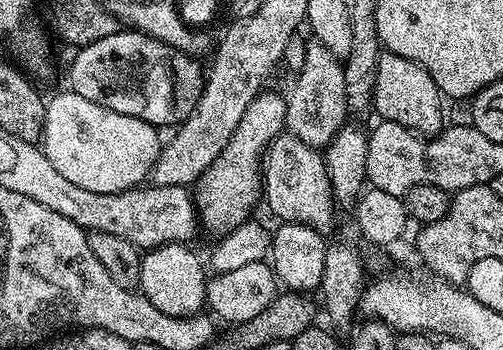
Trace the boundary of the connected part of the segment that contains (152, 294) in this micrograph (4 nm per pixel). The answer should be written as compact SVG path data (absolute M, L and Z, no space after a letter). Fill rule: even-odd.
M169 244L166 246L157 246L145 253L140 259L140 284L139 293L143 294L146 300L150 300L150 304L154 304L154 308L158 308L161 312L166 312L166 316L174 316L175 318L191 318L193 314L199 314L205 309L206 299L208 297L208 283L206 281L205 263L200 263L200 258L194 251L188 250L184 244Z

